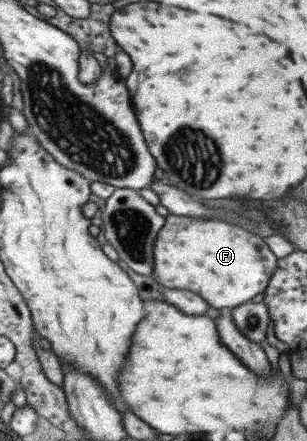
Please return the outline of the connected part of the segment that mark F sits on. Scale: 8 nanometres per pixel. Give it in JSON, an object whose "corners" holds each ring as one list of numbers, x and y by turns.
{"corners":[[167,214,152,247,151,277,168,289,187,289,214,309,230,309,250,302,268,285,277,260,255,235,223,221]]}

